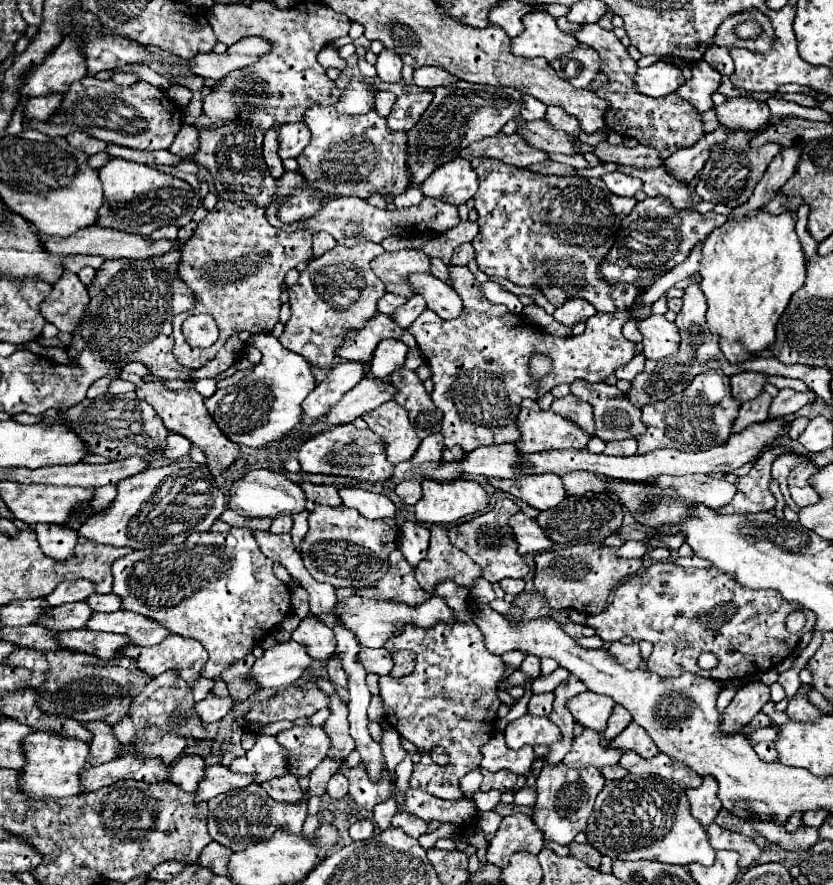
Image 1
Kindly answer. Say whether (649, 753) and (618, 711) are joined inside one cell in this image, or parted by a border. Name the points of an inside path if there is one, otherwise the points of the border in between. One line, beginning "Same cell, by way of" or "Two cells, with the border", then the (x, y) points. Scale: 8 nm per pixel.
Two cells, with the border (609, 741), (615, 739), (615, 737), (617, 737), (619, 733), (622, 733), (629, 726), (629, 723), (632, 722)

